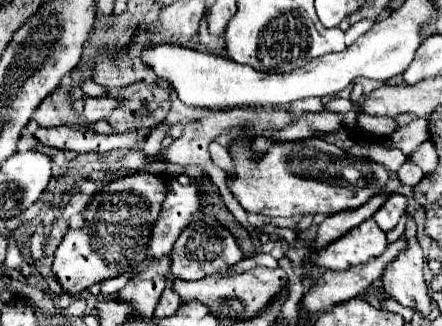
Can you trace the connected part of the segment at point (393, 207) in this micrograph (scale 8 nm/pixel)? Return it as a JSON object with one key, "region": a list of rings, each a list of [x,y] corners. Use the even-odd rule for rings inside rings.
{"region":[[[390,195],[388,201],[374,213],[374,221],[378,223],[378,227],[382,231],[390,231],[398,225],[400,217],[406,213],[406,207],[408,207],[408,199],[404,195]]]}

